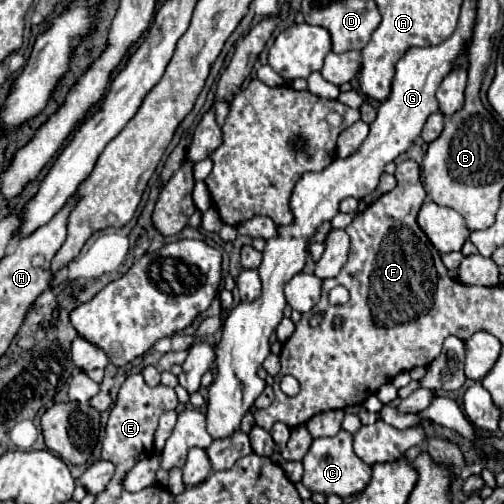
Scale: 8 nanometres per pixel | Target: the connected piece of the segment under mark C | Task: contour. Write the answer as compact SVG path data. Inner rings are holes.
M339 430L331 438L315 438L313 444L311 444L311 448L309 448L309 452L305 454L305 458L301 462L305 466L301 482L311 492L321 492L325 496L337 494L341 498L347 498L351 494L357 494L357 492L365 490L365 486L371 480L371 466L365 464L353 452L353 434L349 434L345 430Z

